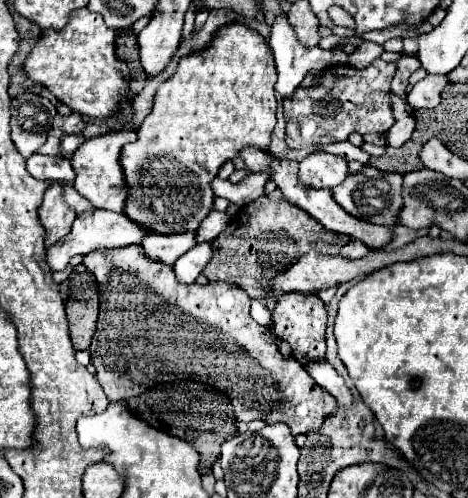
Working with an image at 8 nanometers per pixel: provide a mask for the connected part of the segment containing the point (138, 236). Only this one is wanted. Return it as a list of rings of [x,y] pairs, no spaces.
[[[95,209],[95,213],[79,215],[73,223],[73,231],[67,237],[63,237],[61,241],[57,241],[51,249],[47,249],[47,263],[49,263],[51,271],[63,271],[73,255],[85,255],[95,249],[111,249],[111,247],[141,243],[143,237],[147,237],[147,235],[149,233],[145,233],[145,229],[141,229],[141,225],[133,225],[133,221],[129,221],[123,213]]]

